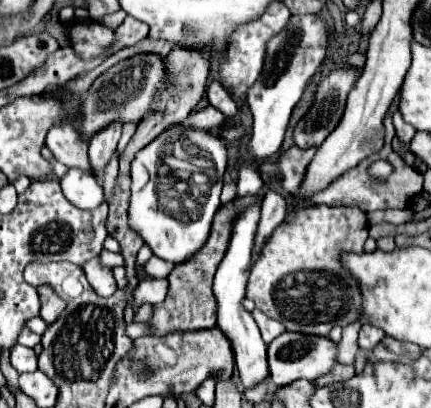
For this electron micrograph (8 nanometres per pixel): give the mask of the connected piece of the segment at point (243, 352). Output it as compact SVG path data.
M253 203L251 207L247 207L233 223L233 235L231 235L231 243L227 249L227 255L223 257L217 275L215 275L215 285L213 285L213 293L217 297L217 325L219 329L229 337L233 351L235 351L235 361L237 361L237 371L239 371L239 379L241 385L245 389L269 379L269 365L267 365L267 345L261 339L259 327L255 323L255 319L251 317L251 313L247 313L241 305L243 297L245 297L245 287L247 287L247 279L251 273L251 249L253 249L253 237L257 231L257 223L259 223L259 215L261 215L261 203Z

